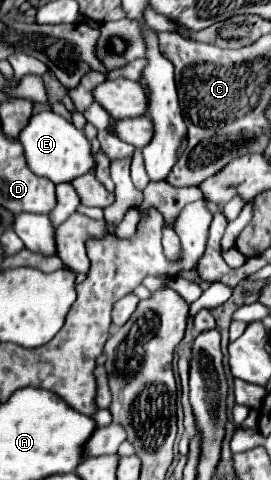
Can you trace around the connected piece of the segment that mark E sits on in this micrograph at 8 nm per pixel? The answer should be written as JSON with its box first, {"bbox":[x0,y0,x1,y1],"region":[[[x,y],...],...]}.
{"bbox":[19,110,95,184],"region":[[[51,110],[33,114],[29,118],[29,124],[21,130],[19,142],[25,148],[25,158],[27,158],[29,168],[37,176],[45,176],[55,184],[71,182],[95,166],[95,160],[91,156],[91,144],[85,138],[85,134],[81,130],[77,130],[69,120],[65,120],[63,116],[59,116]]]}

